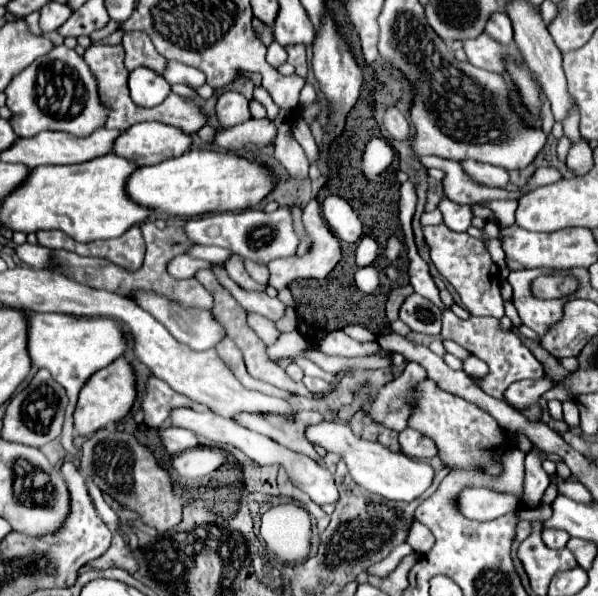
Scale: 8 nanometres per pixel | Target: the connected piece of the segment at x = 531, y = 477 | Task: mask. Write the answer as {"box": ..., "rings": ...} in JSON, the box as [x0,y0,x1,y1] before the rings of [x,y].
{"box":[524,450,550,508],"rings":[[[536,450],[526,454],[526,482],[524,482],[524,496],[530,508],[536,508],[544,496],[544,490],[548,488],[550,478],[542,470],[542,458]]]}

